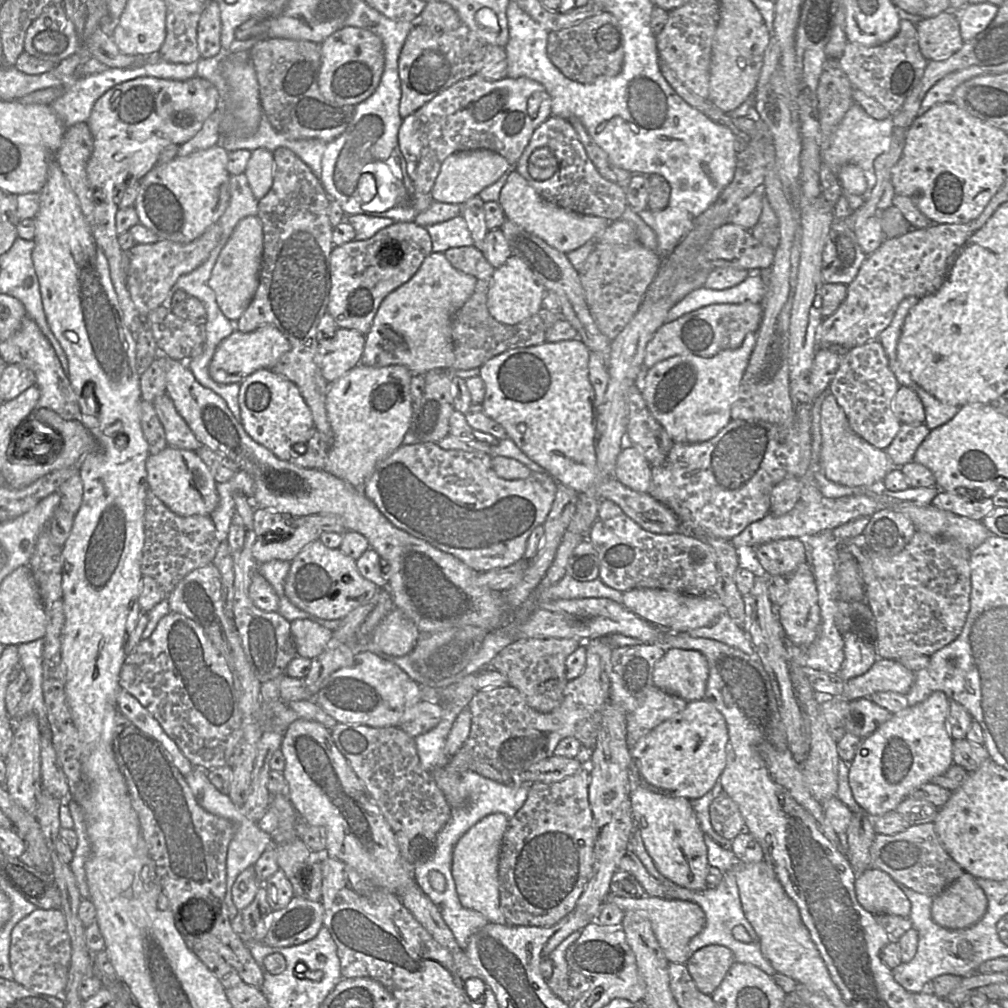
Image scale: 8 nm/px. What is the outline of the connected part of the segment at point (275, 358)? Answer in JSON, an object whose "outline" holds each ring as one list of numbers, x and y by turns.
{"outline":[[273,325,261,326,250,333,243,333,236,329,216,348,208,372,211,379,216,383,241,383,259,369,271,370,289,349,288,339]]}

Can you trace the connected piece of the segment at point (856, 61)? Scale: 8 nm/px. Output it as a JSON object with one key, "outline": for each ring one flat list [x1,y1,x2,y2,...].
{"outline":[[903,16,898,33,886,43,869,47,848,42,842,56,838,59,853,88,876,99,891,115,899,111,906,98,917,86,928,63,920,51,916,19,918,18]]}

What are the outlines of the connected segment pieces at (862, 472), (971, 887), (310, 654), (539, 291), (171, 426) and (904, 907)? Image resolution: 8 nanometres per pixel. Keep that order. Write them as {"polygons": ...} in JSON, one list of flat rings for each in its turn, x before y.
{"polygons":[[[828,393,821,404,820,428,822,445,819,467,826,478,845,486,881,486,886,474,894,467,887,452,853,432,843,408]],[[964,871,933,898,931,919,945,929,966,929,980,921,987,905,986,895,975,878]],[[309,619,294,620,290,624,296,654,312,660,320,655,332,639,332,631]],[[511,255,494,272,488,291,487,307,490,314,498,322,506,325,516,325,537,314,542,309,542,301,546,294,546,288,532,270,520,258]],[[168,394,158,396,152,404,164,428,169,446,190,451,196,451,201,446,185,420,177,412]],[[868,868,856,875,855,895,858,903,873,915,908,917,911,904,886,872]]]}

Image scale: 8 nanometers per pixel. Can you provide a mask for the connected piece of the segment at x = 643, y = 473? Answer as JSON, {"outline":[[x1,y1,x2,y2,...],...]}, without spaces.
{"outline":[[625,444,617,458,613,476,634,491,648,493,652,466,637,447]]}

